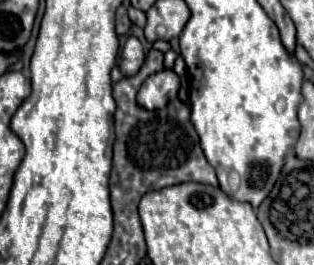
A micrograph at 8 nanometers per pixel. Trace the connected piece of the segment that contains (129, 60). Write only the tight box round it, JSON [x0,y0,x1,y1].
[120,36,144,76]

